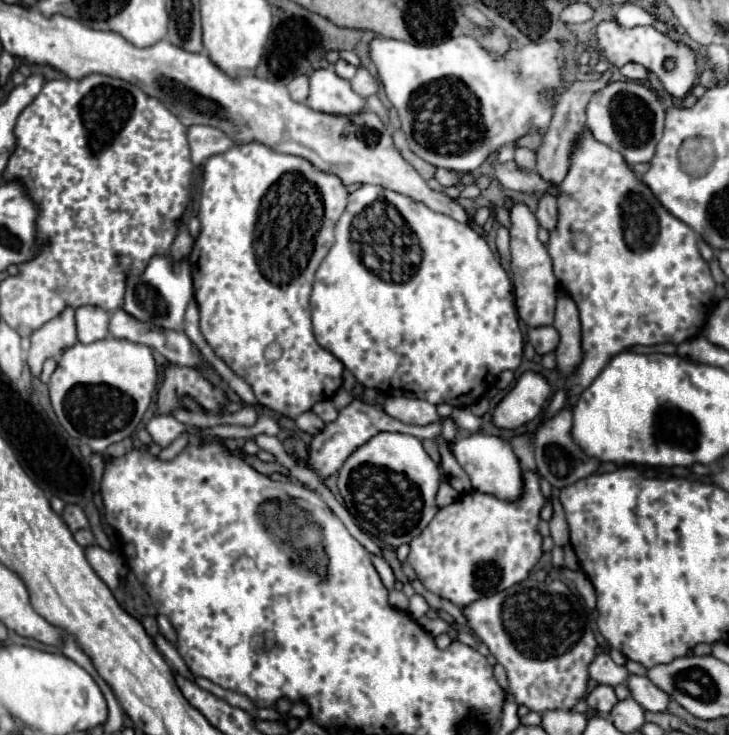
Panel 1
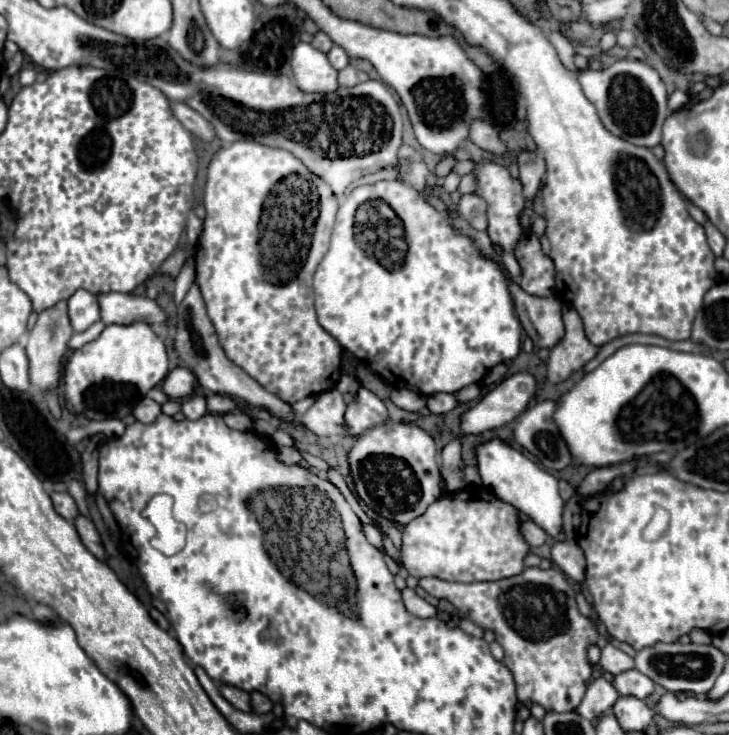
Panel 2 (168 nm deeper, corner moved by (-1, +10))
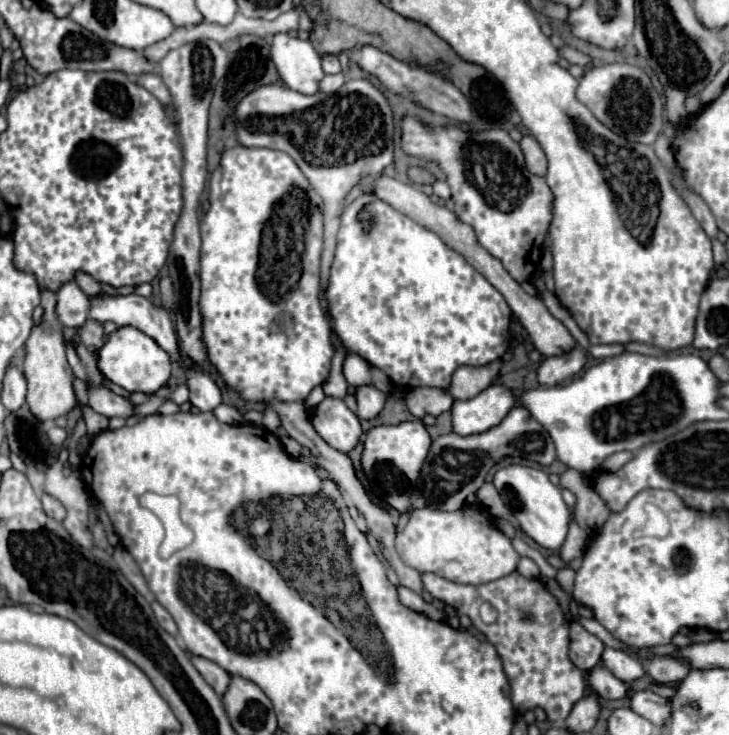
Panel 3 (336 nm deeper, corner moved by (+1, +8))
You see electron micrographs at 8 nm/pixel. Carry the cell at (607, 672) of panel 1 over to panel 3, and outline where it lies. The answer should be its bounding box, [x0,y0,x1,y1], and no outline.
[602,647,644,683]

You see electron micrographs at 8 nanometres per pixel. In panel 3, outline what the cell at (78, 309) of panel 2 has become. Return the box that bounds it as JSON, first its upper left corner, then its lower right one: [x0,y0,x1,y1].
[56,283,90,329]

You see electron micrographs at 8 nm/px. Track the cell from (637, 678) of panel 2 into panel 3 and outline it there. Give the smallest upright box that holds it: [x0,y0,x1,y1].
[590,667,630,699]

